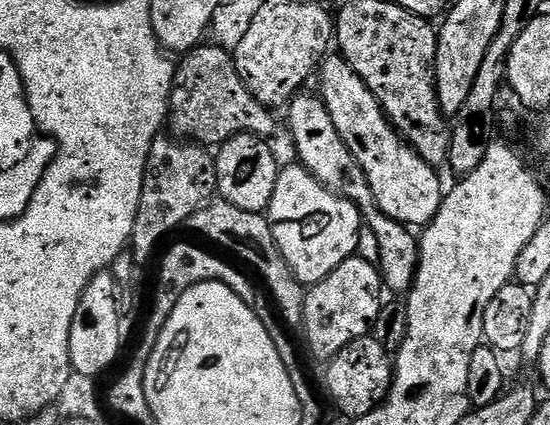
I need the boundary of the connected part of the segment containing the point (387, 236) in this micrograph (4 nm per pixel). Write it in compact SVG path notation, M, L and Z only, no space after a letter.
M306 93L296 94L295 97L288 102L287 105L287 130L290 132L296 145L298 162L303 168L309 170L317 180L322 182L327 189L333 191L338 197L345 198L347 201L355 203L355 206L359 209L359 213L363 216L364 224L371 230L377 238L379 244L379 262L377 268L380 272L380 277L383 279L384 286L391 292L391 290L397 292L394 294L399 295L399 292L405 293L410 290L414 285L416 267L419 263L419 245L418 238L412 233L406 226L397 223L395 220L391 220L385 215L379 208L375 206L375 200L373 199L372 188L369 187L368 180L365 178L365 173L361 170L360 165L352 157L352 153L345 147L345 143L342 143L341 137L337 133L337 129L333 124L332 119L329 118L328 109L324 106L321 97L316 94L305 95Z

